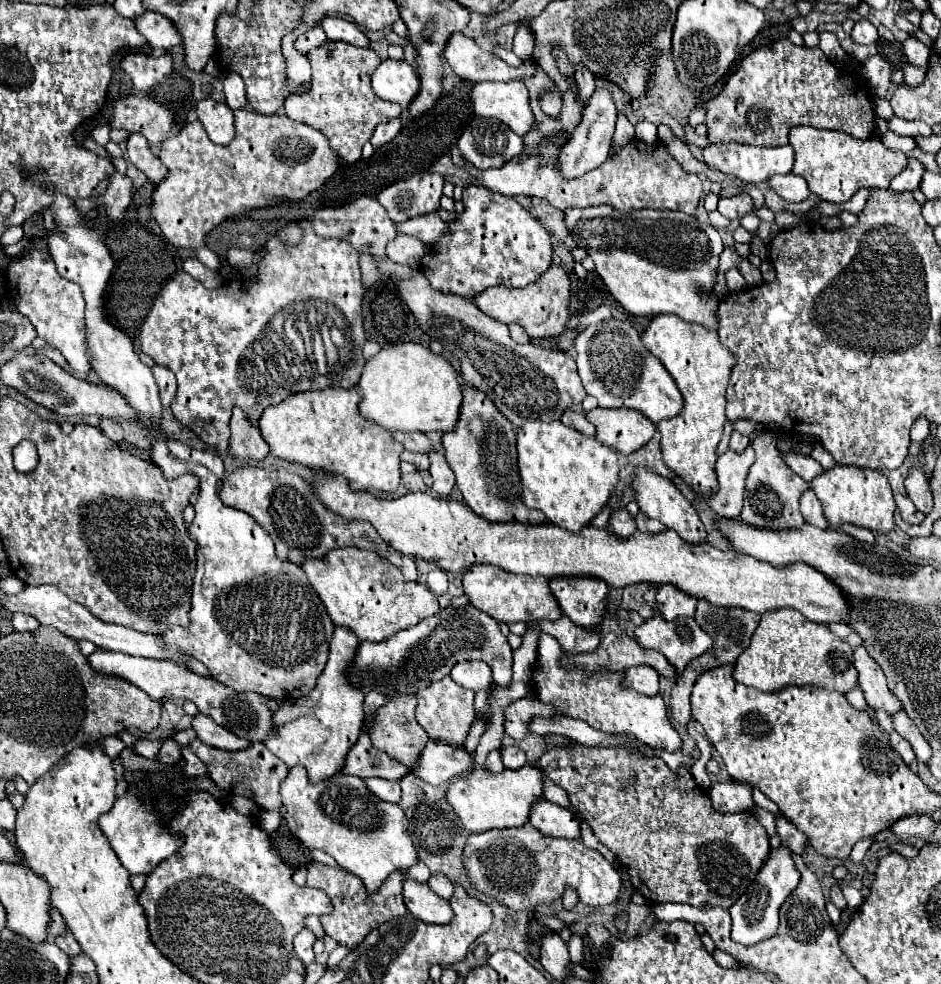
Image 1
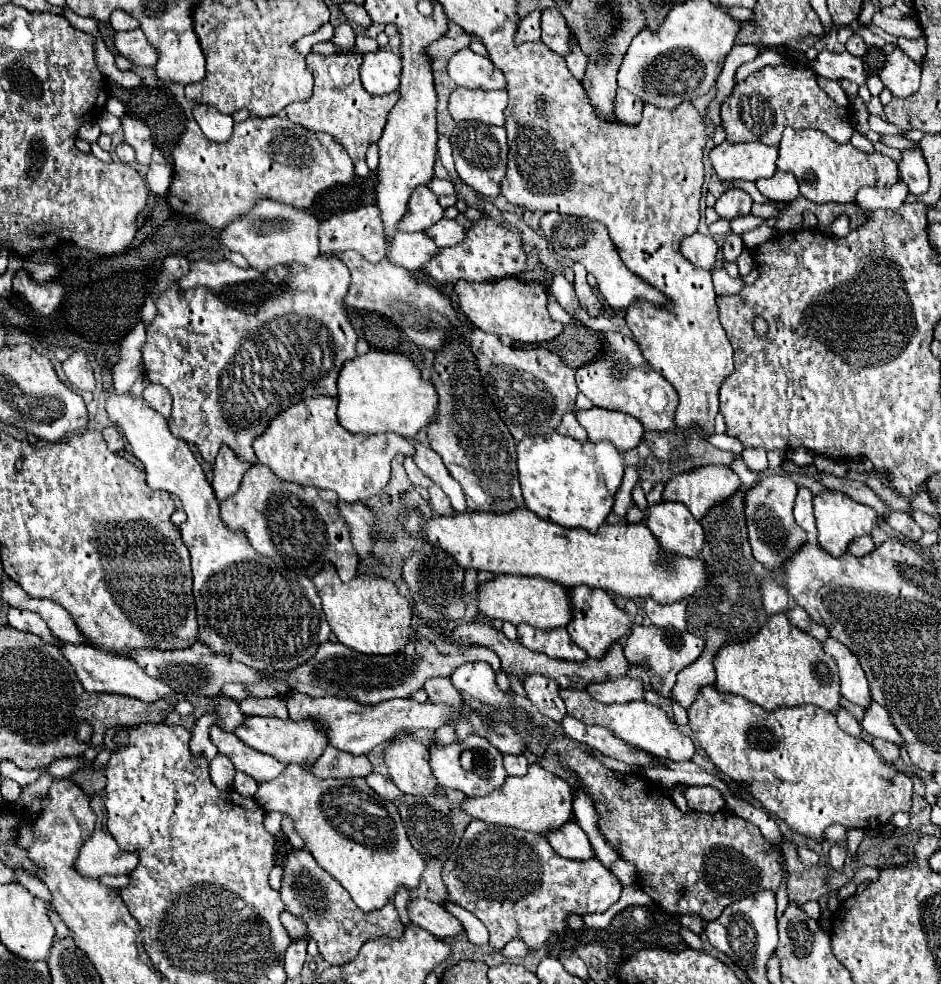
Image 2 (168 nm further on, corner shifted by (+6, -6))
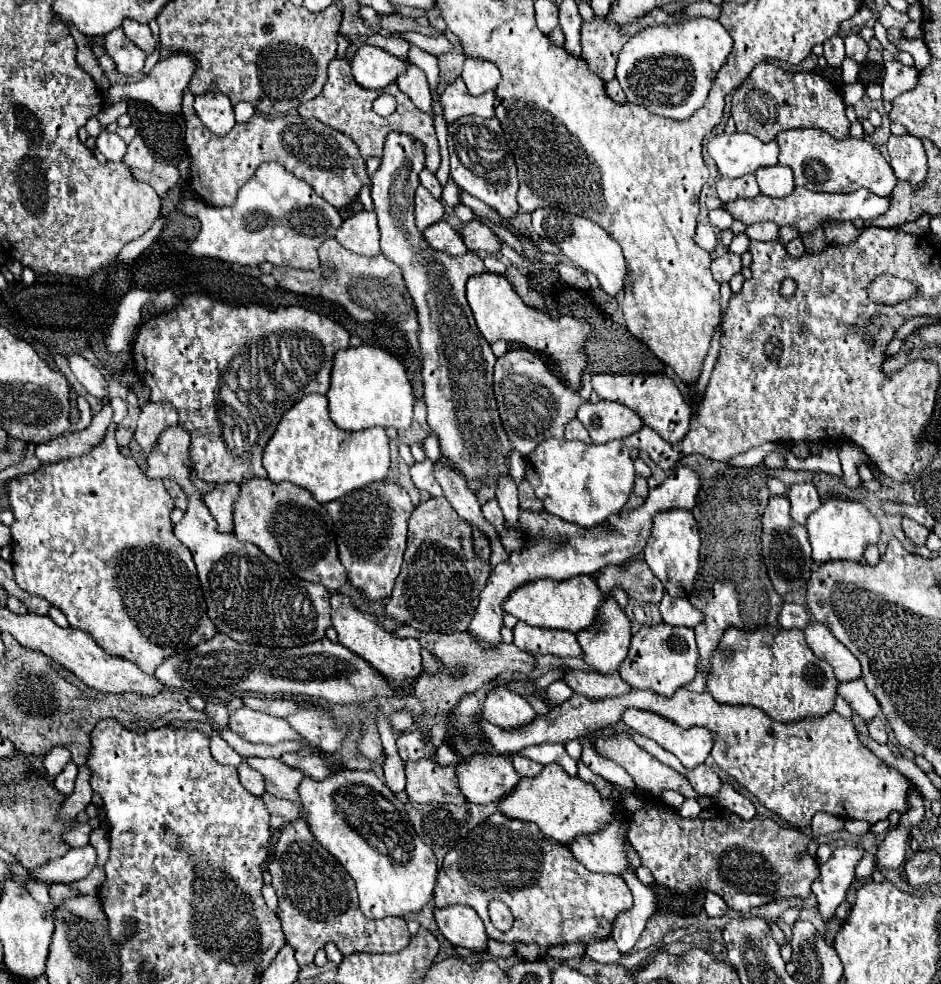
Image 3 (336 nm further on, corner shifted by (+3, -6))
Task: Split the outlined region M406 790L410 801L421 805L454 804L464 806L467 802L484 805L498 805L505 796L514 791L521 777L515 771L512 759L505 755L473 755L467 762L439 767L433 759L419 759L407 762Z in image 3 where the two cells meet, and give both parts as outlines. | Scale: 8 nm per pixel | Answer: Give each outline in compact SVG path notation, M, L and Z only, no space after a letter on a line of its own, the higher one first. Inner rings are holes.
M473 755L467 762L456 765L458 786L468 802L484 805L498 805L505 796L514 791L521 777L515 771L512 759L505 755Z
M419 759L407 762L406 790L410 801L421 805L454 804L464 806L467 798L458 786L456 765L442 766L433 759Z

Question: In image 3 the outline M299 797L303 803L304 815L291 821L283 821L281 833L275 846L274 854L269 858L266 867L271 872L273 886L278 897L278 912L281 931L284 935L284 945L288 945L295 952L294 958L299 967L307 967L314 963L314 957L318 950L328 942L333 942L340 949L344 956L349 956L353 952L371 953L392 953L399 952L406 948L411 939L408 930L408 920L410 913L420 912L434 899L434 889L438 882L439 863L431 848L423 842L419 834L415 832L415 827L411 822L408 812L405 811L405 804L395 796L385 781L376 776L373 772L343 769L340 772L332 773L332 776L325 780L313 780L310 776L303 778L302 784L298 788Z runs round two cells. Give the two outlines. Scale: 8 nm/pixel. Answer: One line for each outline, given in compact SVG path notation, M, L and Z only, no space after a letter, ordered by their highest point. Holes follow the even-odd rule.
M343 769L320 781L306 775L298 792L303 803L304 817L313 836L345 867L355 881L360 909L366 918L407 918L410 913L420 912L434 899L434 889L438 882L438 860L415 832L408 812L405 811L405 804L391 792L384 780L373 772Z
M304 815L283 821L280 829L275 853L266 867L273 877L271 885L278 897L276 916L284 935L284 945L295 952L294 958L300 968L313 964L316 952L328 942L336 944L344 956L360 951L392 953L406 948L412 936L407 918L366 918L360 909L355 881L315 839Z

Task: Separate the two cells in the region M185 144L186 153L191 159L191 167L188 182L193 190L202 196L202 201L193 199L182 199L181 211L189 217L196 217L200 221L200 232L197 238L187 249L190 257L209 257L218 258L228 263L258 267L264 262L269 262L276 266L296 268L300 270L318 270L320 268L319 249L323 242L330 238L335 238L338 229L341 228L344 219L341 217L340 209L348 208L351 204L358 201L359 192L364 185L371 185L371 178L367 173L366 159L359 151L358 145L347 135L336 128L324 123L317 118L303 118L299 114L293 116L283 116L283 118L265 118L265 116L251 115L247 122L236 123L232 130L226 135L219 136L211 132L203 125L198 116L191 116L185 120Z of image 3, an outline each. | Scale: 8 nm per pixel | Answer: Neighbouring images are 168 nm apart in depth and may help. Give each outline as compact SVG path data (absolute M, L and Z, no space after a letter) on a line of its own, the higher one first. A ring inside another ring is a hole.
M299 114L283 116L283 118L265 118L265 116L251 115L247 122L236 123L226 135L219 136L203 125L198 116L191 116L185 120L186 153L191 159L188 182L193 190L202 196L206 205L225 207L235 202L239 188L251 179L258 164L267 161L276 161L282 164L288 172L298 178L306 180L317 194L327 200L337 209L348 208L358 201L359 192L364 185L371 185L371 178L367 173L366 159L359 151L358 145L347 135L317 118L303 118Z
M276 161L258 164L231 205L217 207L206 205L204 201L182 199L180 208L184 214L200 221L199 235L187 249L190 257L218 258L251 267L269 262L274 267L318 270L321 244L335 238L344 222L340 209L317 194L306 180L288 172Z

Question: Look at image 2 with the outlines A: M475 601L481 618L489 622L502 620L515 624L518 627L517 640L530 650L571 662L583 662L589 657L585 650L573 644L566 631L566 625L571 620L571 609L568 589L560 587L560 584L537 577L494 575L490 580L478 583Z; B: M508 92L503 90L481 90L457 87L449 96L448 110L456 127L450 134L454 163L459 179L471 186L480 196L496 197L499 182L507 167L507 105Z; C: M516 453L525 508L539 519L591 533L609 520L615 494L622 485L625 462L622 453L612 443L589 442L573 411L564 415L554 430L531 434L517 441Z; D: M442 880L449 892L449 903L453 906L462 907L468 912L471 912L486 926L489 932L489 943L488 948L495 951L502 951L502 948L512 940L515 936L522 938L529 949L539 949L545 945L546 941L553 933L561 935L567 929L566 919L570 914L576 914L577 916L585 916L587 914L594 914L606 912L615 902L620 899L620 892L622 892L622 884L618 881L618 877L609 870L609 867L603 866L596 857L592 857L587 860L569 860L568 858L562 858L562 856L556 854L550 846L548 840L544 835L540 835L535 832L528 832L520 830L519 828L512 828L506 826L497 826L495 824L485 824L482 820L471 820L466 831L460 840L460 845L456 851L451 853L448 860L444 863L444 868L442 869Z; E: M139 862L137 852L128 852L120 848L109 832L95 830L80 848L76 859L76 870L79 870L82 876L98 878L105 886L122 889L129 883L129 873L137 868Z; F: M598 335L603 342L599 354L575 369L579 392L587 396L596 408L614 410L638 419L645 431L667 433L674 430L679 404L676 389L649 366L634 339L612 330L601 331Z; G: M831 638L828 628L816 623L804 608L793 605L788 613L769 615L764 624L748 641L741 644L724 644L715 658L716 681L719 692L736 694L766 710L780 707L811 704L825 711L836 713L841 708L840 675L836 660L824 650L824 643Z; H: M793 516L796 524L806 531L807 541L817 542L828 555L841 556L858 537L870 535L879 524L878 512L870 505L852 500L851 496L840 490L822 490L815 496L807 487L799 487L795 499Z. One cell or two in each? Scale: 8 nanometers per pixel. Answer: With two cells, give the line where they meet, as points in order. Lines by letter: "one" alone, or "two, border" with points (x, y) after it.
A: two, border (516, 626), (525, 622), (540, 629), (565, 627)
B: two, border (457, 123), (462, 120), (471, 119), (504, 127)
C: two, border (554, 429), (573, 437), (577, 441), (587, 441)
D: one
E: two, border (128, 875), (104, 874), (98, 878)
F: one
G: two, border (787, 613), (786, 615), (791, 623), (823, 643)
H: two, border (813, 495), (811, 501), (817, 541)

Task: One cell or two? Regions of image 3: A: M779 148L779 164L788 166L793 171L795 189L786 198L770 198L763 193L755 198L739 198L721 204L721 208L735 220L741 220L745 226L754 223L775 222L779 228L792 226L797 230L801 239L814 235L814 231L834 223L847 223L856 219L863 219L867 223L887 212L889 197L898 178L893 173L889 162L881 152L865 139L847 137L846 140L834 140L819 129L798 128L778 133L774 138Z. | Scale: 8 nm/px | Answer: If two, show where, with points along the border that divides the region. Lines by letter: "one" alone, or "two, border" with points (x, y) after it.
A: two, border (796, 186), (803, 185), (814, 191), (844, 193), (865, 188), (881, 196), (888, 197)

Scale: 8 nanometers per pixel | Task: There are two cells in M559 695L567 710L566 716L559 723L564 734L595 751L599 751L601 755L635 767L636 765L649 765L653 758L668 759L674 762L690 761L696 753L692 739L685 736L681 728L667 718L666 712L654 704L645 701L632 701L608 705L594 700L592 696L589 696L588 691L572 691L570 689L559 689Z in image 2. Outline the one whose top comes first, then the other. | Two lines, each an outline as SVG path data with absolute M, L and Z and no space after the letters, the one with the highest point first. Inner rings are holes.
M559 689L567 714L571 714L583 724L600 726L611 731L623 743L641 748L657 759L668 759L674 762L690 761L696 753L694 742L682 733L674 721L667 718L666 712L645 701L632 701L613 705L598 702L589 696L588 691Z
M566 713L559 725L569 738L599 751L601 755L630 764L632 767L649 765L651 759L654 758L652 754L641 750L641 748L634 748L632 745L623 743L606 728L583 724L571 714Z

